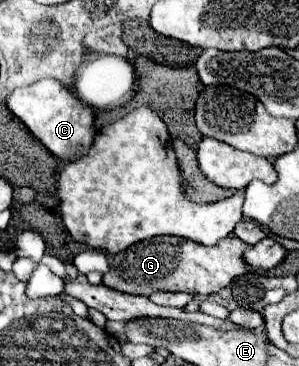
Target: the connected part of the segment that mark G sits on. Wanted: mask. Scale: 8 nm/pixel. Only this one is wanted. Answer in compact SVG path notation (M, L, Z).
M172 235L152 237L150 241L140 241L122 253L116 253L110 271L104 275L104 285L144 297L152 295L154 291L186 291L200 295L218 293L220 289L228 287L232 279L250 271L250 267L244 263L246 249L250 249L250 245L238 237L226 237L214 247Z

